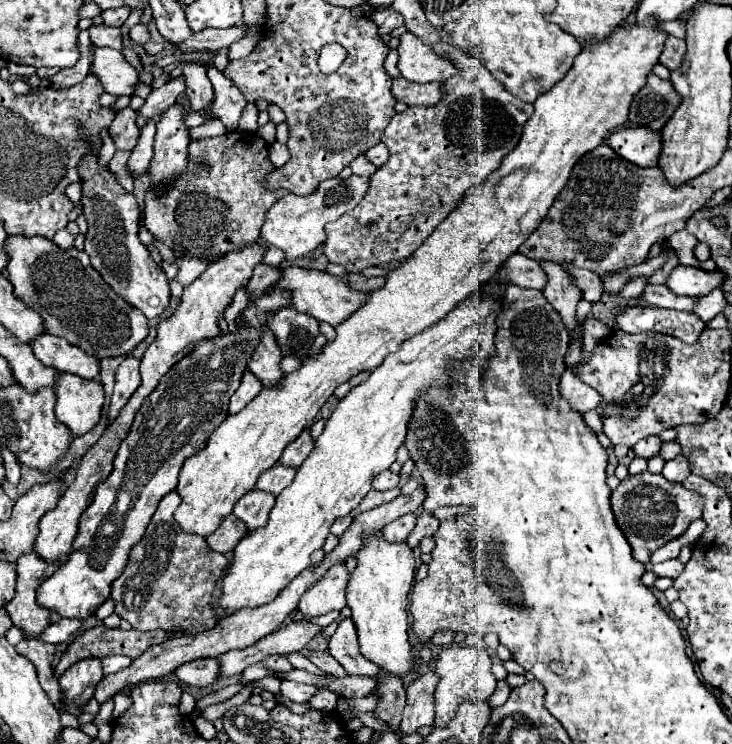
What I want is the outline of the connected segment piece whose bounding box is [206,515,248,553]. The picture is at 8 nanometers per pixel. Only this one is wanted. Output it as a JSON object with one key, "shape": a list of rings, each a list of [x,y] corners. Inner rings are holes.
{"shape":[[[228,515],[226,521],[220,523],[218,531],[214,531],[206,541],[208,541],[208,545],[210,545],[212,551],[216,551],[216,553],[228,553],[228,551],[232,551],[238,545],[238,541],[246,533],[248,533],[248,527],[238,517]]]}

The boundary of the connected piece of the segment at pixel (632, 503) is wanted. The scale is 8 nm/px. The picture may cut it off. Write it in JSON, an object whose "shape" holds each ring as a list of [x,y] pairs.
{"shape":[[[642,471],[638,475],[628,475],[612,491],[612,511],[618,527],[632,547],[632,555],[640,563],[648,563],[650,555],[664,547],[668,541],[678,539],[694,519],[702,517],[704,499],[702,495],[688,491],[682,483],[672,483],[664,475]]]}

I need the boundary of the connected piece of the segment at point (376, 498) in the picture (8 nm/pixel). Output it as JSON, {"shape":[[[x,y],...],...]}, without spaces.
{"shape":[[[394,487],[394,489],[388,489],[388,491],[376,491],[376,489],[372,489],[350,515],[356,517],[356,515],[360,515],[360,513],[364,513],[368,509],[374,509],[374,507],[382,505],[382,503],[390,503],[396,495],[400,495],[400,487]]]}

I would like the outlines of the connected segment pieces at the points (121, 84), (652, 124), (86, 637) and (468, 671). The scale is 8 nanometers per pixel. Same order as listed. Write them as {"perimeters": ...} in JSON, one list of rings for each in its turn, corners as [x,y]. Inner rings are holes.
{"perimeters":[[[[96,47],[92,73],[102,81],[106,93],[112,95],[136,95],[138,85],[138,71],[124,59],[122,51]]],[[[654,73],[648,83],[640,89],[630,105],[628,121],[638,127],[648,127],[660,131],[662,125],[672,117],[680,105],[680,95],[674,91],[670,81],[662,81]]],[[[98,625],[98,627],[92,627],[88,631],[84,631],[82,635],[78,635],[66,649],[66,653],[60,657],[60,661],[56,663],[54,667],[54,677],[60,677],[68,667],[72,667],[74,663],[82,661],[82,659],[90,659],[90,657],[108,657],[108,655],[128,655],[132,659],[140,657],[150,645],[160,645],[162,641],[174,637],[172,633],[162,633],[162,631],[150,631],[150,633],[142,633],[138,629],[130,629],[130,631],[124,631],[124,629],[108,629],[106,625]]],[[[448,647],[440,653],[436,661],[436,673],[440,675],[440,683],[436,687],[436,725],[446,727],[454,717],[458,705],[464,701],[488,701],[496,689],[496,677],[490,671],[492,659],[486,649],[478,647]]]]}

